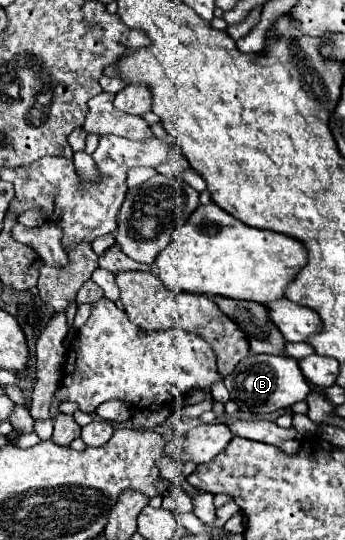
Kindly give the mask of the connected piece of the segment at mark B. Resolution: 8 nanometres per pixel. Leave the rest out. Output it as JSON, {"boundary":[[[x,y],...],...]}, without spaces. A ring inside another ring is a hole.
{"boundary":[[[250,353],[246,359],[242,359],[236,365],[236,369],[228,377],[224,377],[224,385],[230,391],[230,399],[236,401],[236,405],[242,411],[252,411],[252,413],[270,413],[286,409],[298,401],[304,401],[306,395],[310,393],[310,385],[306,383],[302,371],[298,369],[298,361],[278,355]]]}

